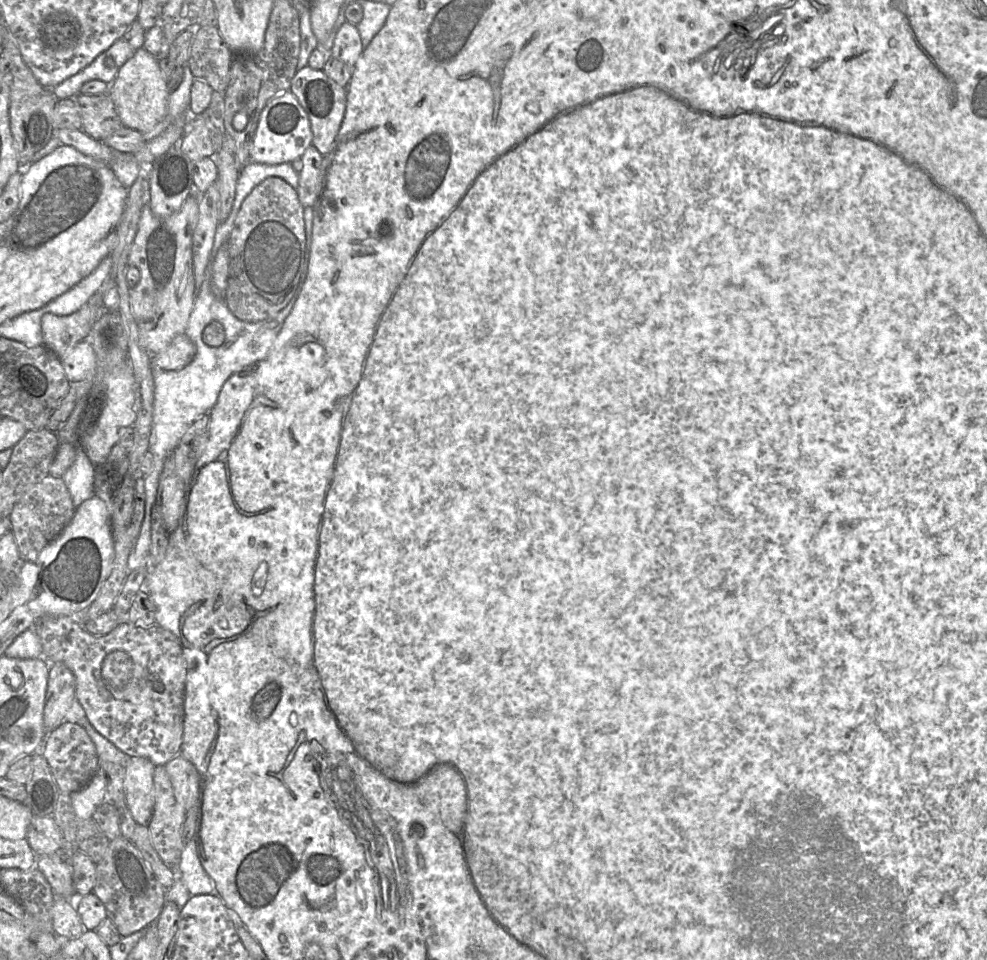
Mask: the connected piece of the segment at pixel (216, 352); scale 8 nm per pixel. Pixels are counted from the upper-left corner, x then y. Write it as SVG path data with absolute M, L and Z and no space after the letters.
M250 161L240 171L236 185L236 195L231 212L228 218L220 222L217 227L213 248L205 271L205 279L198 290L194 307L185 330L185 334L196 347L196 356L194 360L180 370L162 370L158 366L151 366L155 392L149 450L153 455L153 463L151 470L144 477L144 517L134 546L127 560L128 571L134 570L141 565L147 565L147 556L150 546L151 513L152 508L156 503L159 477L162 473L166 459L172 455L173 450L177 447L180 439L188 430L189 426L201 416L210 413L215 406L220 391L227 379L245 366L258 362L269 354L275 341L281 333L287 318L298 301L307 277L312 248L313 207L304 207L306 250L304 253L304 263L300 282L288 305L277 313L277 315L257 323L239 320L231 313L225 299L215 295L212 290L213 263L218 249L225 242L227 242L244 199L249 195L254 187L271 176L282 178L295 190L298 187L299 172L295 171L291 163L269 165Z

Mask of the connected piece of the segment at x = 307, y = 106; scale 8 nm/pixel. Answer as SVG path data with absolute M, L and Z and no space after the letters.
M309 65L297 70L290 90L306 111L312 130L312 145L324 156L327 155L342 127L347 108L347 88L330 79L323 70Z

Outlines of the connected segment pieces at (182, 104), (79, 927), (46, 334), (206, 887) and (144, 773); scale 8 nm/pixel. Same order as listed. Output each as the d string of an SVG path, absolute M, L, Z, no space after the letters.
M188 64L182 66L184 66L183 80L177 89L169 95L167 115L150 131L142 133L146 141L159 136L166 128L174 123L175 120L184 119L184 115L189 112L191 86L195 78L188 67Z
M55 897L52 906L52 927L60 938L68 939L76 938L85 931L74 902Z
M108 277L99 292L71 315L45 314L41 319L43 345L60 359L68 356L77 343L88 338L95 321L105 311L103 296L113 286Z
M195 839L185 843L178 867L176 879L180 879L191 896L211 894L215 888L214 881L203 869L198 857Z
M130 757L124 771L123 787L127 808L138 825L148 824L154 806L155 765L142 757Z

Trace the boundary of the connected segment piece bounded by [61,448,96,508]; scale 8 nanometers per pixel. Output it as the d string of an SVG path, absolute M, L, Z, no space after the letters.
M77 448L74 462L61 478L75 508L94 496L95 467L84 450Z

